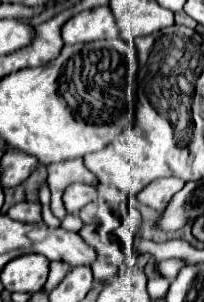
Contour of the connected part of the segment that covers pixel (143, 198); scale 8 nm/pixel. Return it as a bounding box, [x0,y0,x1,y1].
[138,178,184,212]

